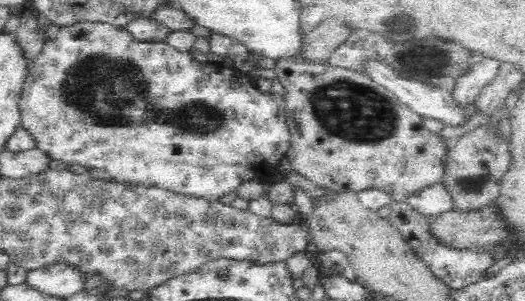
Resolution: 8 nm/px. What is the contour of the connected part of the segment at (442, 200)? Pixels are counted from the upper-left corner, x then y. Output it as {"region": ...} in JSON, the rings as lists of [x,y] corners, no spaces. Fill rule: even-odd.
{"region":[[[439,184],[409,196],[405,200],[413,209],[430,218],[437,217],[446,211],[456,209],[452,195],[445,190],[445,185]]]}

